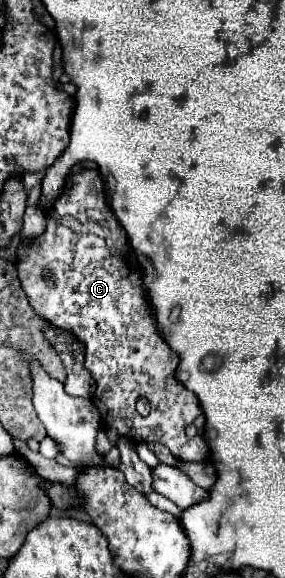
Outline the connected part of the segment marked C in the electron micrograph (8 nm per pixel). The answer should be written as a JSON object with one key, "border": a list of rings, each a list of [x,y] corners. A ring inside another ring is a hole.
{"border":[[[83,170],[83,172],[77,172],[77,174],[69,174],[67,176],[67,182],[65,182],[65,190],[61,192],[61,196],[53,202],[53,208],[47,212],[47,228],[45,228],[45,232],[41,234],[41,236],[37,236],[37,238],[23,238],[21,240],[21,248],[17,250],[17,270],[19,270],[19,280],[21,280],[21,286],[23,286],[23,290],[25,290],[25,294],[27,294],[27,298],[29,298],[29,302],[31,302],[31,306],[37,310],[37,314],[41,314],[51,326],[55,326],[55,328],[61,328],[61,330],[69,330],[69,332],[73,332],[83,344],[85,344],[85,368],[91,372],[91,376],[93,376],[93,380],[95,380],[95,394],[93,394],[93,404],[95,404],[95,408],[99,410],[99,414],[101,414],[101,424],[103,424],[103,430],[105,430],[105,434],[107,434],[107,438],[109,438],[109,442],[115,446],[121,438],[127,438],[127,440],[131,440],[131,442],[135,442],[135,444],[139,444],[139,442],[161,442],[163,446],[167,446],[169,450],[171,450],[171,454],[177,458],[177,460],[181,460],[181,462],[205,462],[205,460],[209,460],[211,458],[211,452],[209,452],[209,444],[203,440],[203,438],[187,438],[185,436],[185,426],[187,424],[191,424],[203,410],[201,410],[201,406],[199,406],[199,400],[197,400],[197,396],[193,394],[193,392],[189,392],[177,378],[175,378],[175,370],[177,370],[177,364],[179,364],[179,356],[169,348],[169,344],[161,338],[161,334],[157,332],[157,322],[155,322],[155,312],[153,312],[153,306],[147,302],[147,298],[145,298],[145,294],[147,294],[147,290],[145,290],[145,286],[143,286],[143,280],[141,280],[141,266],[137,264],[137,258],[135,258],[135,252],[133,252],[133,248],[129,246],[129,242],[127,242],[127,234],[125,234],[125,230],[121,228],[121,224],[117,222],[117,216],[113,214],[113,210],[111,210],[111,206],[109,206],[109,202],[107,202],[107,194],[105,194],[105,186],[103,186],[103,180],[101,180],[101,176],[99,176],[99,172],[97,170]],[[43,270],[49,270],[51,272],[51,276],[53,276],[53,286],[51,284],[47,284],[43,278],[41,278],[41,272]],[[139,398],[147,398],[149,400],[149,406],[151,406],[151,414],[147,416],[147,418],[143,418],[143,416],[139,416],[137,414],[137,410],[135,410],[135,402],[139,400]]]}

